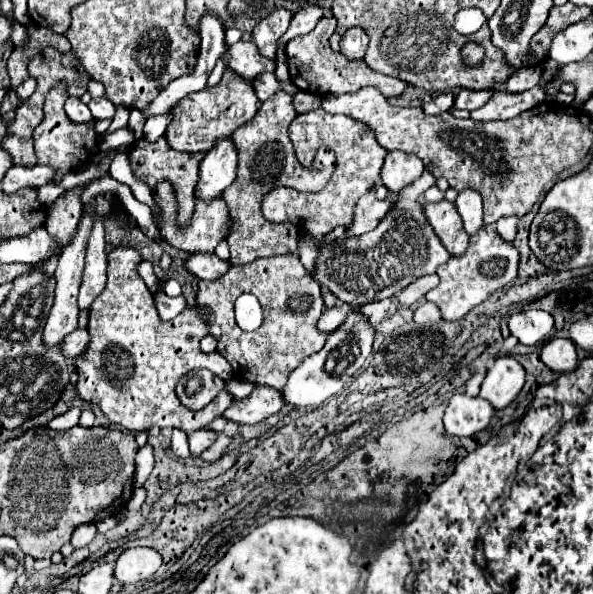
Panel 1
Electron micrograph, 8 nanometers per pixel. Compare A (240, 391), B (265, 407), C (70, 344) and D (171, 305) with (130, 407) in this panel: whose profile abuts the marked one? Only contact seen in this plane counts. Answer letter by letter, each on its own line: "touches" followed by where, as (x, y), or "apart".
A: touches (230, 393)
B: touches (227, 406)
C: touches (87, 348)
D: touches (159, 316)

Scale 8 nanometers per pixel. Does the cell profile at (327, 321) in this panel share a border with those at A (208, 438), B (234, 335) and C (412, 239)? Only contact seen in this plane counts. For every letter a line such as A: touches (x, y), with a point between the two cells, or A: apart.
A: apart
B: touches (316, 321)
C: touches (349, 303)

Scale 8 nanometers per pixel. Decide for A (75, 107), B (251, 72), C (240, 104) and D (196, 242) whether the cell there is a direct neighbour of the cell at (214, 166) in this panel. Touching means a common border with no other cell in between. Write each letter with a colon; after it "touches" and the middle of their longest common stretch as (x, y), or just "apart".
A: apart
B: apart
C: touches (214, 142)
D: touches (207, 200)

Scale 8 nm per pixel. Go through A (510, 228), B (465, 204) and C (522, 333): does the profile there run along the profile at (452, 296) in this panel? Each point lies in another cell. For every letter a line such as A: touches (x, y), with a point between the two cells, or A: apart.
A: touches (500, 235)
B: touches (477, 230)
C: apart

